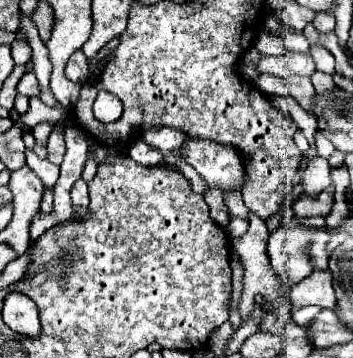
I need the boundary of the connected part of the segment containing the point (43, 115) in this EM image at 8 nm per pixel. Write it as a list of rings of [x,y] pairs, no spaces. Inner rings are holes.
[[[31,98],[31,108],[27,114],[23,114],[19,118],[19,124],[27,124],[27,126],[33,126],[35,122],[41,122],[41,120],[65,120],[67,118],[67,110],[65,108],[51,108],[51,106],[45,106],[39,98]]]

